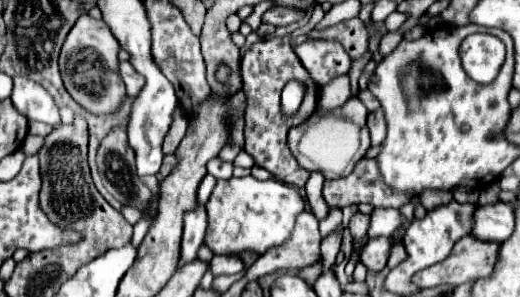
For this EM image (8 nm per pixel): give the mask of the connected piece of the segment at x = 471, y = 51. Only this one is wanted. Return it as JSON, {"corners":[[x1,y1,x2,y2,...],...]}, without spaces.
{"corners":[[486,33,470,35,460,45,462,67,468,77,480,85,490,85,498,77,498,71,504,63,504,53,504,43,498,37]]}

